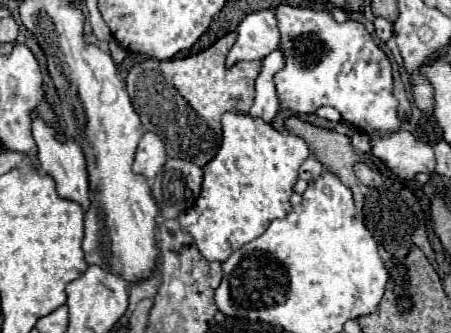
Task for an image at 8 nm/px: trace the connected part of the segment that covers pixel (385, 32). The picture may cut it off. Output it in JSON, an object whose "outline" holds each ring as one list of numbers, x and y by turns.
{"outline":[[376,18,374,20,374,26,376,26,376,36,386,42,390,36,392,36,392,22,386,20,386,18]]}

